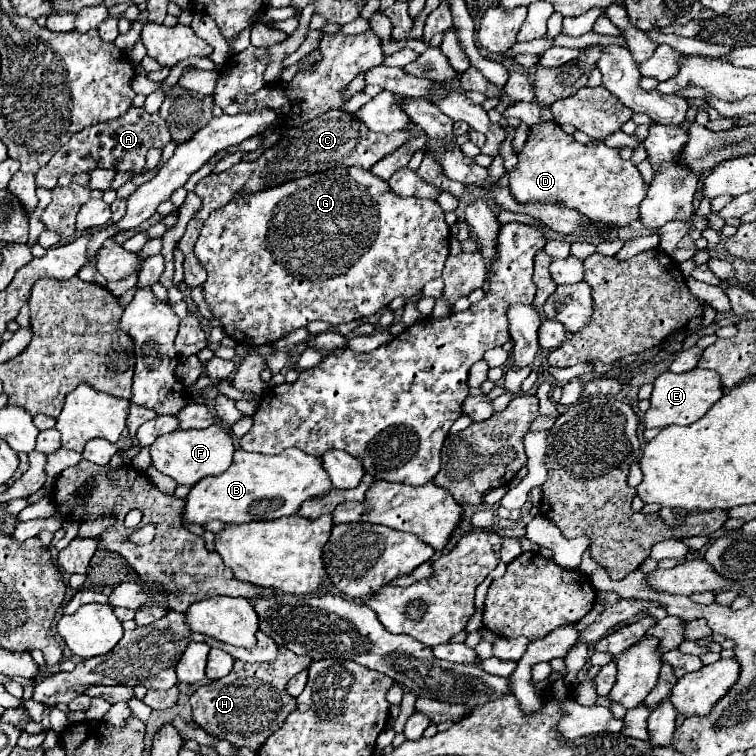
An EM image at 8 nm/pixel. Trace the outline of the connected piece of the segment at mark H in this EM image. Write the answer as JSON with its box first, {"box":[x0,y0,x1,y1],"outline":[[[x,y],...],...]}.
{"box":[190,647,312,751],"outline":[[[280,647],[276,661],[272,663],[242,663],[236,661],[230,675],[202,685],[190,697],[194,721],[212,737],[226,739],[236,747],[248,747],[258,751],[264,741],[282,727],[282,721],[296,709],[296,699],[288,697],[288,681],[312,663],[306,655],[296,655],[290,649]]]}

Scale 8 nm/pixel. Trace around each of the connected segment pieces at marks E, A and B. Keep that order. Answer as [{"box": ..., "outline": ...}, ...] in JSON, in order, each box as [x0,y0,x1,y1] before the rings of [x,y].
[{"box":[644,369,724,429],"outline":[[[692,369],[688,373],[672,373],[666,371],[662,375],[656,377],[654,381],[654,391],[650,397],[650,409],[644,413],[644,427],[652,429],[652,427],[668,427],[668,425],[690,425],[694,421],[698,421],[700,417],[706,415],[706,411],[724,395],[722,391],[722,383],[718,373],[714,371],[706,371],[706,369]]]},{"box":[36,107,170,189],"outline":[[[130,107],[122,117],[106,123],[96,123],[80,133],[74,133],[72,139],[58,149],[58,153],[48,161],[38,173],[36,173],[36,185],[44,189],[54,189],[58,183],[58,177],[62,173],[80,175],[96,167],[104,169],[118,169],[118,171],[146,171],[146,153],[152,147],[164,149],[170,141],[170,133],[166,127],[166,121],[156,113],[150,115],[144,111],[144,107]]]},{"box":[182,449,332,525],"outline":[[[236,449],[232,465],[222,475],[206,477],[190,489],[182,517],[188,523],[198,525],[206,525],[216,519],[228,525],[280,519],[284,515],[294,515],[302,501],[314,495],[324,495],[330,489],[332,485],[322,461],[300,449],[286,449],[280,455],[248,453],[244,449]]]}]

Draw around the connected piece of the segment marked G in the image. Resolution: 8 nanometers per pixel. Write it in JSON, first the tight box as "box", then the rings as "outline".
{"box":[194,167,450,347],"outline":[[[334,167],[322,173],[312,173],[302,179],[294,179],[288,183],[282,183],[278,187],[262,189],[258,193],[240,193],[230,203],[226,203],[222,209],[216,209],[204,223],[200,237],[194,245],[194,253],[200,259],[202,267],[208,271],[208,279],[202,285],[204,301],[208,303],[212,315],[220,321],[224,333],[238,345],[246,347],[260,347],[260,345],[272,345],[278,339],[282,339],[286,333],[304,327],[312,321],[328,321],[332,325],[338,323],[350,323],[354,319],[370,317],[378,313],[380,309],[388,307],[396,297],[402,297],[410,301],[412,297],[420,295],[422,287],[438,279],[442,275],[442,267],[446,257],[450,255],[450,227],[444,221],[444,211],[436,201],[430,199],[418,199],[418,197],[398,197],[386,181],[372,175],[366,169],[360,167]]]}

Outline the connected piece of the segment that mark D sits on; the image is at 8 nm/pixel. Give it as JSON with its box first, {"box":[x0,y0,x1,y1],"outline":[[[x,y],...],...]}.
{"box":[510,121,648,227],"outline":[[[540,121],[530,127],[524,149],[518,153],[518,165],[510,171],[510,193],[516,201],[526,203],[558,203],[584,213],[588,219],[604,225],[626,227],[638,219],[638,207],[646,197],[648,185],[642,181],[638,169],[620,157],[620,149],[610,149],[602,141],[582,145],[566,135],[558,123]]]}

